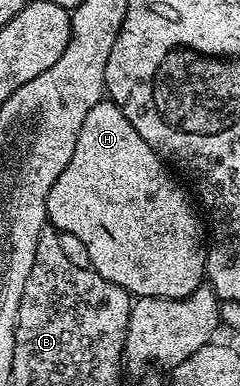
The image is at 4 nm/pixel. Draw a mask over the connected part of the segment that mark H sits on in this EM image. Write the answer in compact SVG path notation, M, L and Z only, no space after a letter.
M104 98L97 104L93 104L93 108L89 108L89 116L85 116L85 124L81 124L81 132L77 136L77 148L73 148L73 156L69 160L69 164L65 164L65 172L61 172L61 176L57 176L57 180L49 192L47 221L56 230L72 234L77 236L77 240L82 240L85 243L85 249L89 252L90 269L96 270L106 282L112 282L125 288L128 294L135 298L188 298L204 283L206 277L205 228L204 225L202 228L201 220L189 198L189 196L191 197L190 191L187 192L179 186L174 177L176 178L176 175L169 169L168 163L160 158L152 146L145 144L145 140L141 140L141 132L137 132L137 128L133 128L133 124L129 124L129 120L125 120L125 112L121 112L121 108L117 108L115 102Z

